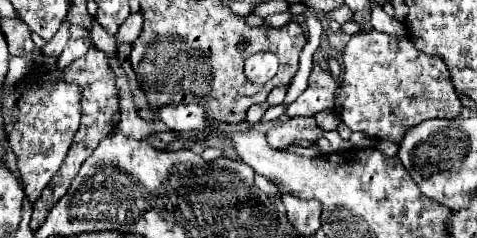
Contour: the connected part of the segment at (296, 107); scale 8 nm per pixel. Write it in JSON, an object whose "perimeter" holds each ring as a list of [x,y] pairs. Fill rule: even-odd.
{"perimeter":[[[313,62],[313,70],[309,76],[309,88],[289,106],[291,114],[313,116],[323,108],[333,108],[337,90],[339,90],[339,84],[333,80],[333,76],[327,70],[323,70],[317,62]]]}

